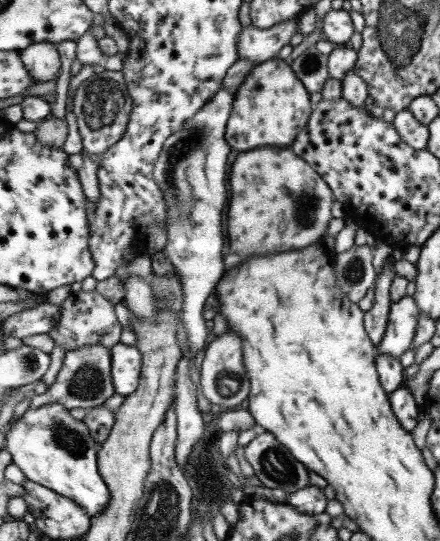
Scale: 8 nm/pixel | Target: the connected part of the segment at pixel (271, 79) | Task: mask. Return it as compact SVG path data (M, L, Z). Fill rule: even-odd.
M273 58L257 64L236 90L233 115L227 125L227 141L233 149L249 151L263 145L291 147L307 127L313 113L313 101L306 84L299 79L291 62Z

